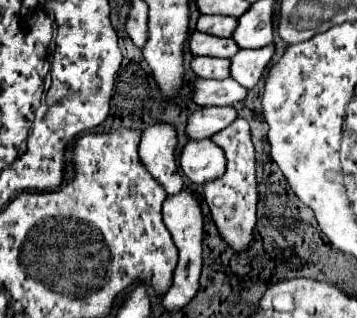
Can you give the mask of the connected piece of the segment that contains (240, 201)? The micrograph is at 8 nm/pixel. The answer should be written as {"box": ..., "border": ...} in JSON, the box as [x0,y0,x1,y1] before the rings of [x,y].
{"box":[204,119,258,251],"border":[[[236,119],[228,129],[222,129],[212,137],[228,157],[228,169],[224,177],[204,185],[204,197],[210,207],[212,219],[220,229],[222,239],[232,245],[234,251],[242,251],[252,243],[252,231],[256,225],[256,203],[258,203],[258,181],[256,181],[256,153],[250,137],[250,125],[246,119]]]}

